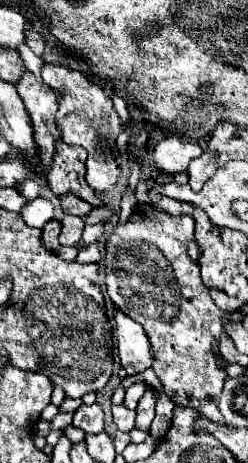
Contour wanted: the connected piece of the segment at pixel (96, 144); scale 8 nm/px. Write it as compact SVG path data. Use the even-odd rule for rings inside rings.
M46 65L42 71L44 83L58 94L58 113L56 121L62 131L62 141L68 145L82 145L88 151L86 159L86 181L94 191L104 193L116 185L120 175L120 155L116 151L116 137L120 133L120 117L112 107L112 101L104 95L104 91L94 85L82 73L62 65Z

